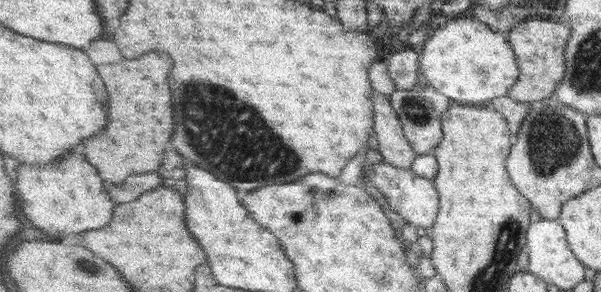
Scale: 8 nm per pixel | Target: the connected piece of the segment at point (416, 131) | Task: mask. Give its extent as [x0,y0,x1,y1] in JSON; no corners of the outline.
[391,89,445,154]

